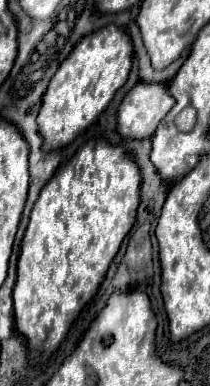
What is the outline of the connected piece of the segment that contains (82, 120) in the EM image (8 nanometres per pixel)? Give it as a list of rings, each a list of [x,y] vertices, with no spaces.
[[[106,25],[90,35],[82,37],[78,47],[66,57],[66,63],[58,67],[38,113],[38,127],[42,131],[46,147],[64,147],[86,127],[90,127],[98,115],[108,107],[114,93],[126,83],[132,67],[132,41],[130,35],[116,27]]]

